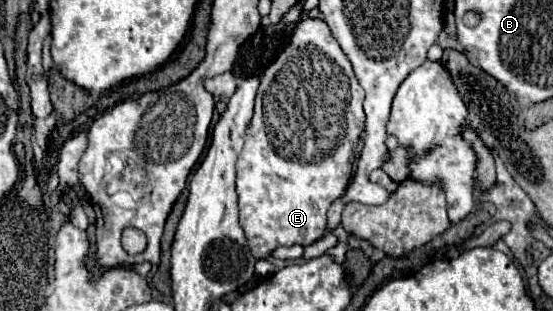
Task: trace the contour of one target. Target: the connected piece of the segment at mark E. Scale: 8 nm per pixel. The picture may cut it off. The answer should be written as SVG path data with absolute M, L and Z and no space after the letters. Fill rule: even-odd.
M301 18L295 26L295 32L289 40L289 44L285 46L285 50L275 58L273 64L269 64L269 68L265 70L261 84L259 84L259 92L255 98L255 114L253 120L245 132L245 146L241 150L241 156L237 160L237 188L239 188L239 220L241 220L241 228L245 232L247 244L249 248L253 248L253 256L257 260L261 258L271 258L273 250L277 250L279 246L293 246L293 244L301 244L301 246L309 246L315 240L319 240L325 230L327 230L327 210L329 206L345 192L347 184L349 184L349 174L355 162L355 146L359 142L359 136L363 134L365 128L365 114L363 114L363 100L365 100L365 92L359 86L351 62L347 60L347 56L343 54L343 50L339 48L337 40L333 38L329 26L319 20L319 18Z

